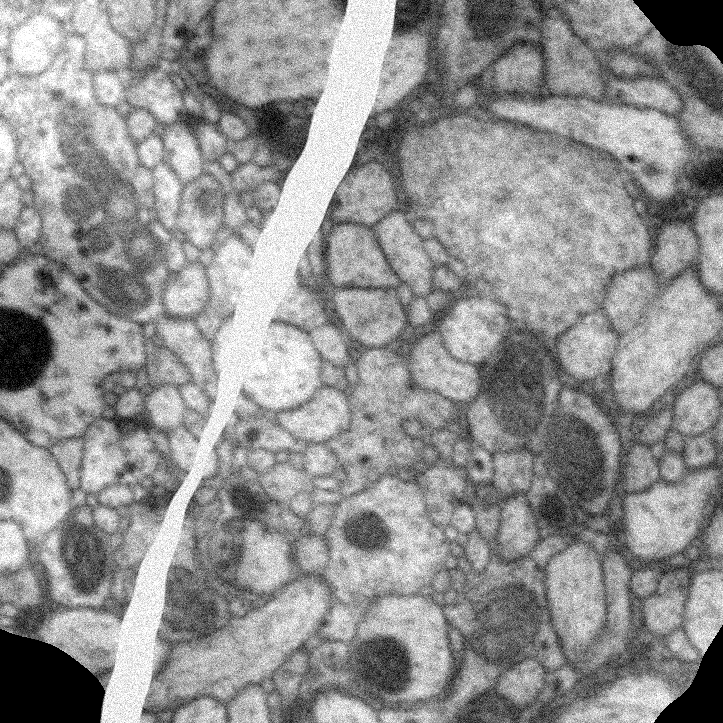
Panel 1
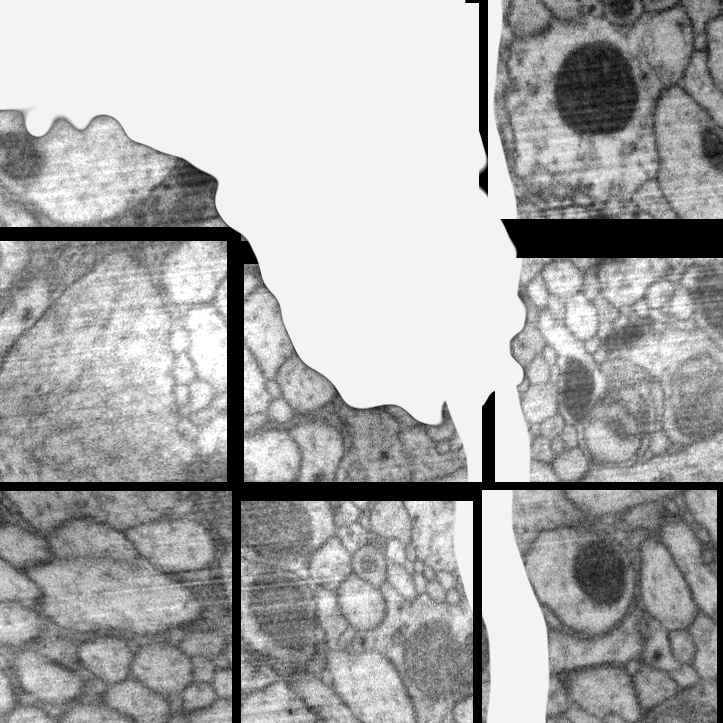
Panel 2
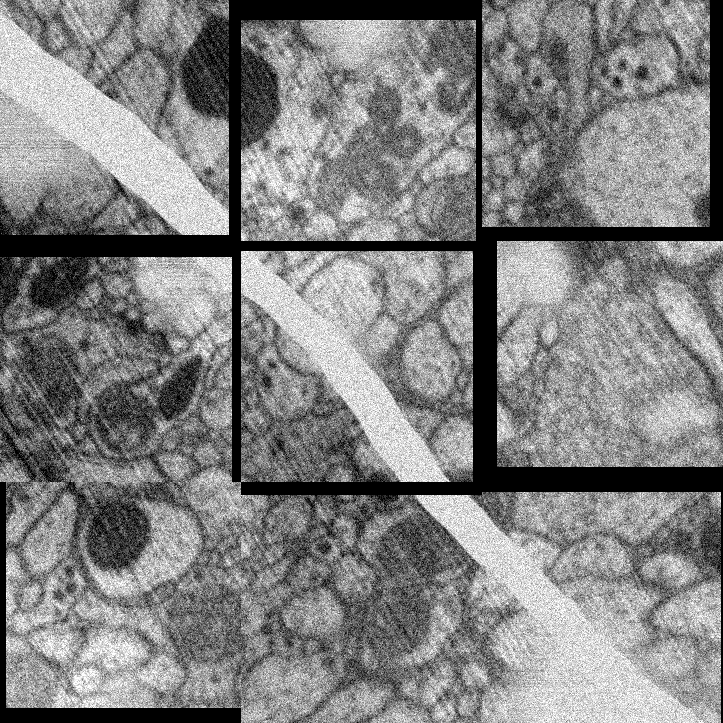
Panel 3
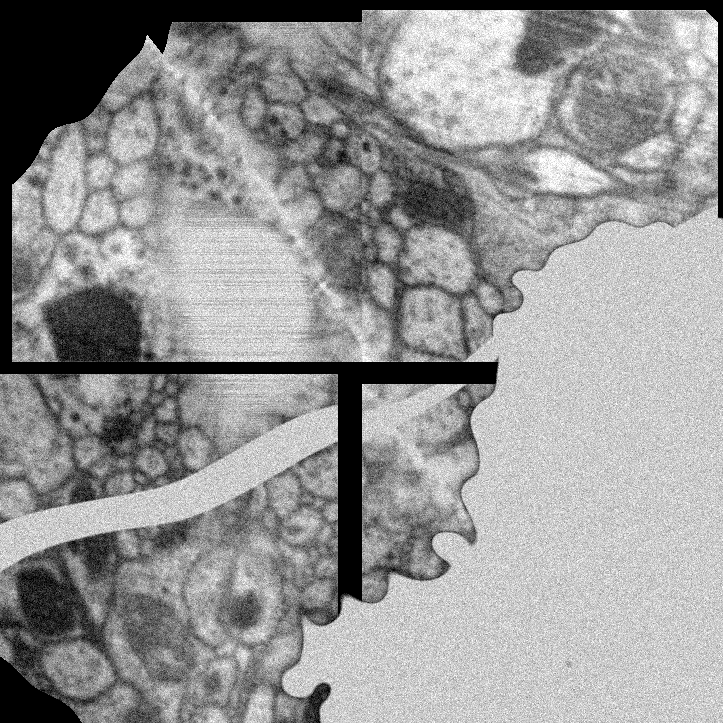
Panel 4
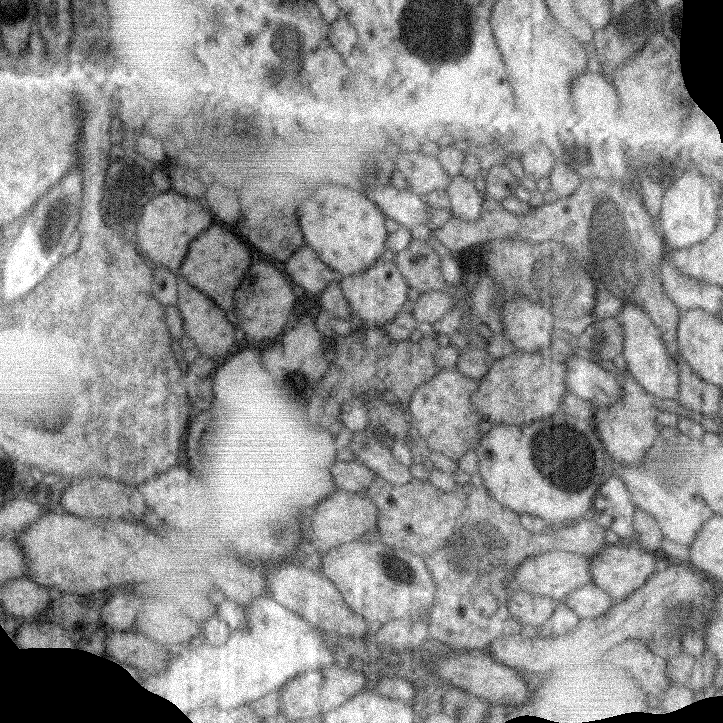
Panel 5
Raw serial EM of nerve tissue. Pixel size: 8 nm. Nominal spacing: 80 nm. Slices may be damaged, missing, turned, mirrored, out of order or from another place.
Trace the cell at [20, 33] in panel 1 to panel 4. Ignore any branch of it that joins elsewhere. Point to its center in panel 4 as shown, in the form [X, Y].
[210, 61]

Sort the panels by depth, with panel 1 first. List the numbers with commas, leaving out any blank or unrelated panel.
1, 2, 3, 4, 5

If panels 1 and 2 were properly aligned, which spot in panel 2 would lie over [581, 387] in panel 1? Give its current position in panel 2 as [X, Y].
[225, 562]

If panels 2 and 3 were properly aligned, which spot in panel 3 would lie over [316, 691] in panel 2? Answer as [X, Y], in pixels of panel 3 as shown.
[340, 705]

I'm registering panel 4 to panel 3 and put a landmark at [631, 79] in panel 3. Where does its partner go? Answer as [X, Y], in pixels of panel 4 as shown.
[369, 26]

